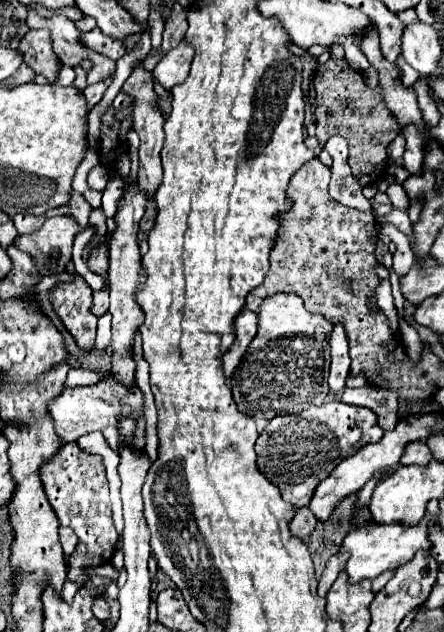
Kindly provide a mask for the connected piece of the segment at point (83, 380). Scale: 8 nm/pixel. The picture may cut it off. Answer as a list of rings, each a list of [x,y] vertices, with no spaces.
[[[70,369],[64,387],[88,386],[97,383],[103,375],[85,369]]]

